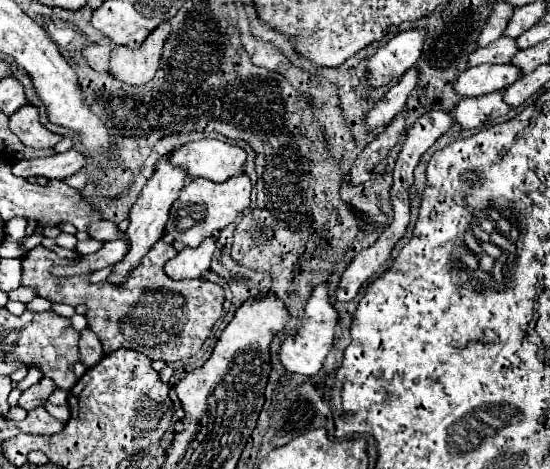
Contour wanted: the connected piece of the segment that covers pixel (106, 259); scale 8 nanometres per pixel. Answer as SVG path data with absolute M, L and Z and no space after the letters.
M126 239L108 241L108 243L104 243L104 247L100 251L86 255L78 265L74 265L74 267L54 267L52 273L54 275L76 275L80 271L98 271L102 267L108 267L108 265L122 261L126 257L128 249L130 249L130 243Z

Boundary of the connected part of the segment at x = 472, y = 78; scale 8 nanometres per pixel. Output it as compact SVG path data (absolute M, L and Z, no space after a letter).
M476 65L466 69L460 79L456 79L456 93L462 97L478 97L492 91L500 91L512 85L522 75L522 69L516 65Z

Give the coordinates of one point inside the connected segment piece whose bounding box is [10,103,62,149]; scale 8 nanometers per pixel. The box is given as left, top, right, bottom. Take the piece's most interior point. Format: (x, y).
(25, 122)

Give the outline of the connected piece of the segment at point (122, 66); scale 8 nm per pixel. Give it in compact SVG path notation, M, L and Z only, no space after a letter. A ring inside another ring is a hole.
M160 23L160 27L156 27L156 31L140 47L136 49L128 45L114 47L110 59L110 73L130 85L148 83L158 71L164 43L168 41L170 33L172 33L170 23Z

